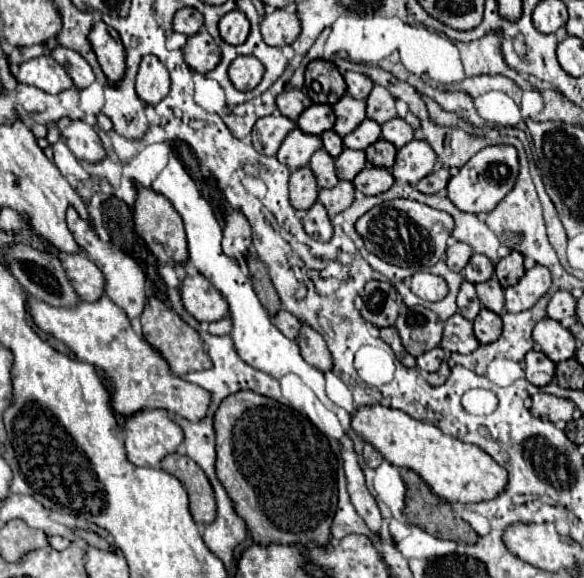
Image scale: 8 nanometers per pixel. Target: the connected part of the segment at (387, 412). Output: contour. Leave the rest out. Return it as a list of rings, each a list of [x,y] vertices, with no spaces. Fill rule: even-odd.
[[[382,405],[360,407],[352,417],[352,427],[360,437],[372,443],[388,463],[420,473],[440,499],[452,503],[482,503],[496,499],[496,495],[508,485],[508,471],[504,471],[504,467],[500,467],[486,451],[444,435],[436,425],[416,421],[404,411]]]

